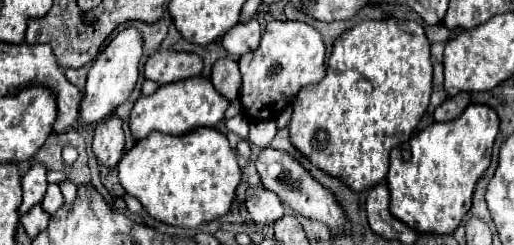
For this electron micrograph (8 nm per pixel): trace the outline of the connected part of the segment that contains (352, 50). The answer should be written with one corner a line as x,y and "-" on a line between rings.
384,18
381,20
367,20
359,25
355,25
353,29
349,29
347,33
343,33
335,45
333,45
333,51
331,51
331,57
329,57
329,63
327,63
327,75
323,81
319,81
317,85
307,85
303,87
295,101
293,101
293,117
291,117
291,123
289,123
289,135
291,135
291,145
301,151
311,165
315,165
317,169
321,169
323,173
331,175
331,177
337,177
341,179
349,189
361,193
361,191
367,191
379,183
385,181
385,175
387,175
387,169
389,169
389,153
391,149
395,149
397,145
401,145
403,141
409,141
417,123
421,121
423,113
427,111
427,105
429,105
429,97
431,97
431,75
433,75
433,69
431,69
431,53
429,53
429,41
427,41
427,35
425,35
424,28
421,24
415,21
401,21
395,18

